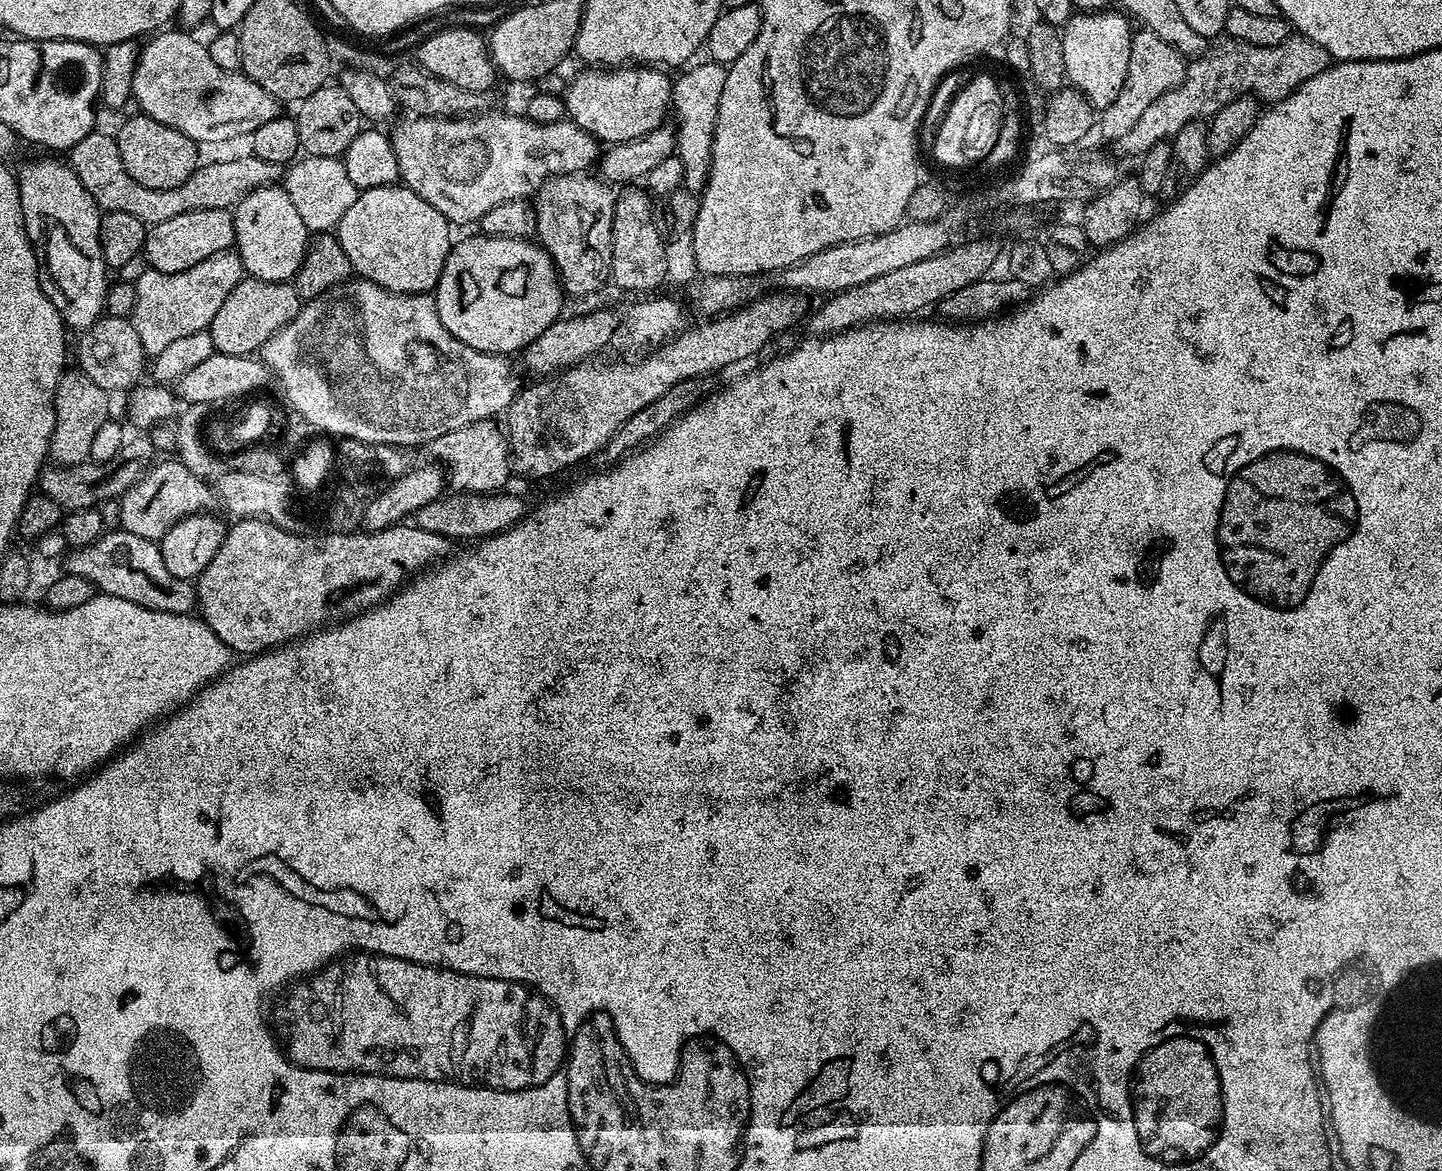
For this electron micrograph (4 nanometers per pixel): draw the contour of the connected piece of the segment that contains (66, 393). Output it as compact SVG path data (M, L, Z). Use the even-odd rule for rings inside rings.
M65 370L60 376L56 387L54 406L56 421L54 434L48 447L49 457L57 465L74 465L87 461L90 456L90 446L97 436L98 430L110 420L108 414L109 393L97 385L92 378L79 370Z

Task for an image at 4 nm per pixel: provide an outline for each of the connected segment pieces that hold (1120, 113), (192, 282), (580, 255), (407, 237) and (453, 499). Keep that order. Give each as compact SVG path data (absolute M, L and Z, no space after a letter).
M1136 30L1132 33L1130 42L1130 70L1126 70L1126 82L1122 82L1122 90L1110 106L1106 106L1098 116L1098 132L1108 139L1108 142L1114 142L1138 118L1142 118L1142 113L1146 111L1146 106L1150 102L1157 100L1162 94L1166 94L1171 88L1177 88L1184 81L1186 71L1185 57L1179 52L1175 52L1158 34L1147 30Z
M229 250L222 254L216 254L214 258L206 258L206 262L198 262L198 266L190 266L190 270L182 270L178 274L162 274L161 272L154 272L149 270L146 274L142 274L142 278L138 278L136 285L136 305L130 317L134 329L138 332L141 338L141 344L144 347L145 353L149 357L155 358L159 352L166 350L166 346L170 346L170 342L174 342L178 338L183 338L185 334L194 334L195 332L205 331L211 325L214 314L218 314L222 302L226 302L226 294L230 294L230 290L234 290L234 286L238 286L240 280L245 279L246 273L244 271L244 264L240 261L240 257L236 255L235 251Z
M583 172L552 176L536 191L534 203L538 243L547 250L560 273L565 293L572 297L598 291L612 267L612 223L616 205L613 185L599 175Z
M395 183L363 189L354 206L350 206L346 214L342 214L342 222L335 229L334 235L339 238L342 250L346 250L346 258L350 258L352 271L359 279L374 282L391 292L419 294L431 293L442 278L446 258L454 243L451 230L453 231L448 219L434 210L434 206L426 202L426 198L414 194L407 186Z
M501 490L495 494L478 492L445 494L439 500L430 502L430 506L422 506L422 510L415 512L414 523L422 530L430 530L430 534L442 534L452 542L456 540L476 542L485 536L496 536L514 527L526 515L523 498L507 496L506 493L507 491Z

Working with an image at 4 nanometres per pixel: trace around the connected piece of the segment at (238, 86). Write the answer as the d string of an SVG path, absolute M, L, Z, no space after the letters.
M160 30L147 41L148 45L140 48L140 57L136 60L132 94L140 104L140 111L145 116L154 118L154 122L162 122L162 126L170 126L174 130L182 130L197 145L220 144L223 140L232 140L235 136L251 137L258 126L270 122L270 118L281 115L282 104L258 86L243 71L227 72L217 66L203 43L199 44L192 36L184 32L168 32Z

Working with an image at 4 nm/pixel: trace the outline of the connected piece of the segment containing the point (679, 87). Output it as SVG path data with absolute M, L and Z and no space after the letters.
M693 63L685 67L680 77L675 77L672 85L671 111L676 112L676 150L680 159L680 175L683 187L689 190L703 189L708 180L708 165L712 162L712 143L718 118L718 98L722 98L722 86L726 86L727 67L723 64Z

